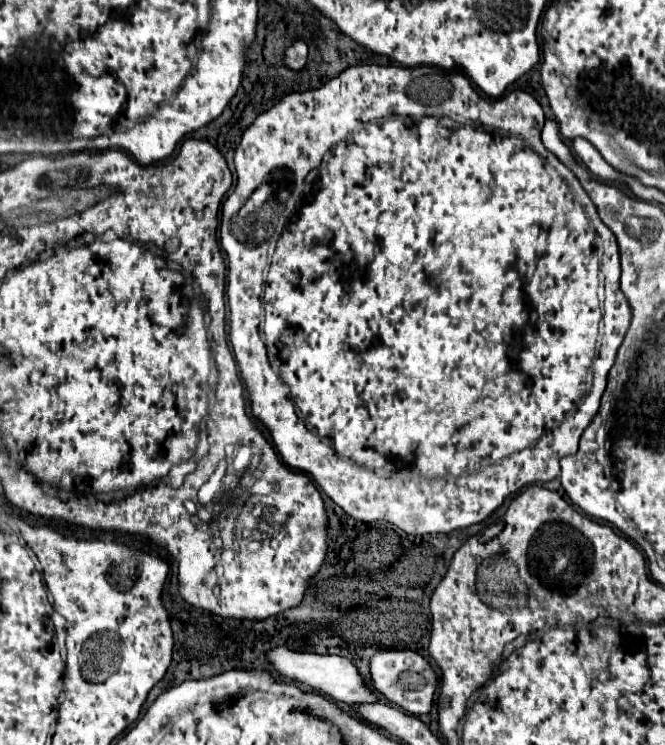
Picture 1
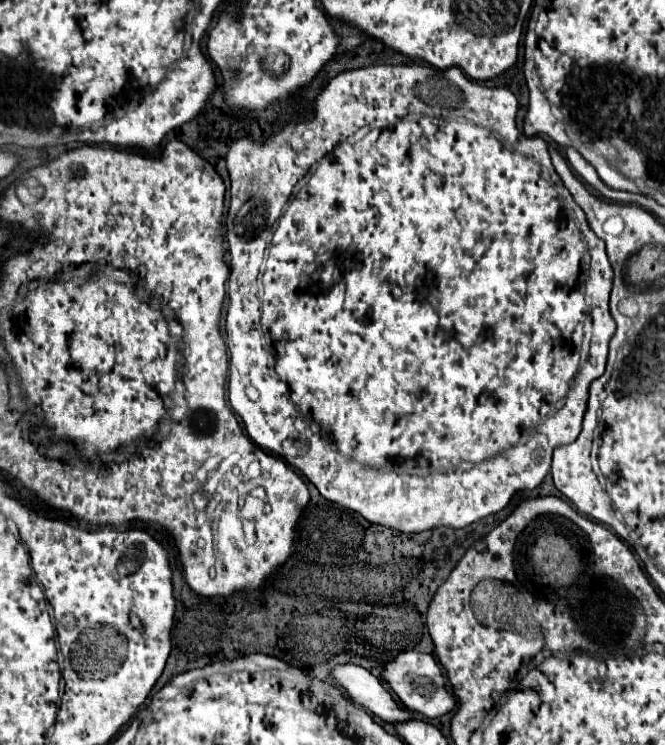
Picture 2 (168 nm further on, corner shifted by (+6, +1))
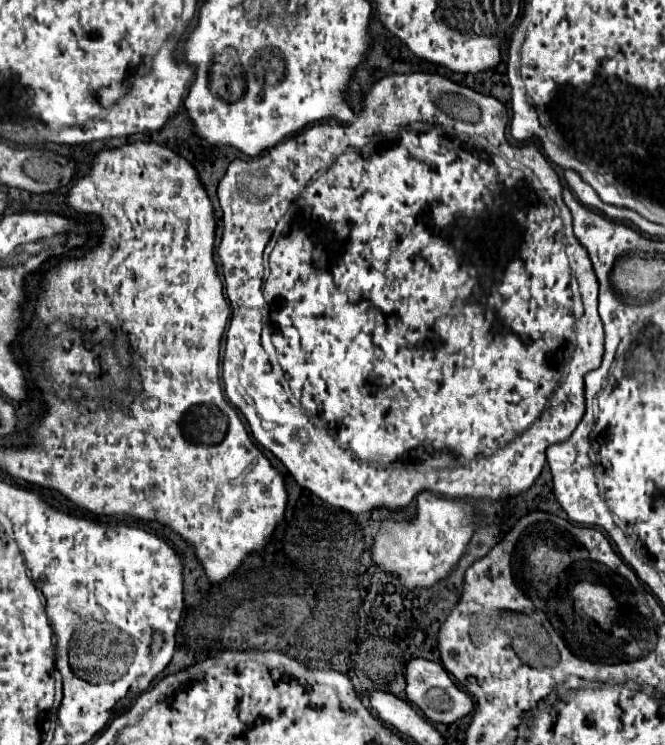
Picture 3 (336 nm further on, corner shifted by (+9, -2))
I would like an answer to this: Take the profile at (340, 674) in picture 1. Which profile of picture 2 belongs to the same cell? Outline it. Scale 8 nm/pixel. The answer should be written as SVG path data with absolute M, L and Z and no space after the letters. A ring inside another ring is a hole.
M337 665L331 669L329 679L337 683L353 703L365 707L369 713L373 713L385 723L411 719L411 715L405 709L399 709L397 701L381 685L381 681L359 665Z

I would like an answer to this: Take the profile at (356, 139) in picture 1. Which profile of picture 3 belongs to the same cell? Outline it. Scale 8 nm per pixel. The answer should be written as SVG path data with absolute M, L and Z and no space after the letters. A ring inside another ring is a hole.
M424 72L392 74L382 78L370 88L370 92L364 96L364 110L358 114L354 124L350 126L334 122L312 124L294 136L284 138L284 142L278 142L264 156L252 160L240 158L232 160L224 178L218 184L222 226L224 226L222 240L218 246L218 258L222 266L226 296L232 306L230 326L226 332L226 350L222 360L222 380L228 400L248 420L254 440L258 444L264 444L264 448L268 448L278 460L282 460L282 464L290 470L290 474L302 488L308 488L318 498L336 508L344 508L354 514L372 512L374 508L396 510L408 506L414 500L414 496L420 494L422 490L430 490L452 498L476 498L476 500L482 498L498 500L502 496L520 494L528 490L542 472L542 466L546 464L546 448L554 442L566 440L582 420L584 414L582 378L590 366L592 370L600 366L604 354L602 344L604 330L596 310L598 308L596 276L592 272L588 254L584 252L584 248L580 248L580 244L576 244L576 238L572 234L572 216L562 202L562 185L556 171L550 165L550 161L544 158L544 153L535 142L515 146L506 140L506 124L508 124L506 106L492 96L484 96L470 88L458 86L452 80L438 74L424 74ZM294 202L296 202L294 218L286 228L282 240L278 240L274 250L270 252L270 276L265 280L263 254L266 244L270 242L276 224ZM436 212L458 216L454 216L454 224L442 226L440 230L434 216ZM574 317L576 318L574 352L570 359L565 361L562 374L562 360L568 348L568 340L572 340ZM478 438L484 440L486 452L474 456L470 462L464 460L462 454L466 454L466 448L474 444Z

